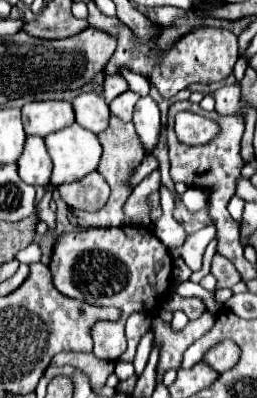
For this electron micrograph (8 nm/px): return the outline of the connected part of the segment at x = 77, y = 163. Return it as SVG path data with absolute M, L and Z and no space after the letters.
M73 123L61 131L45 137L47 151L53 159L51 183L73 183L95 171L101 159L101 145L97 135Z

